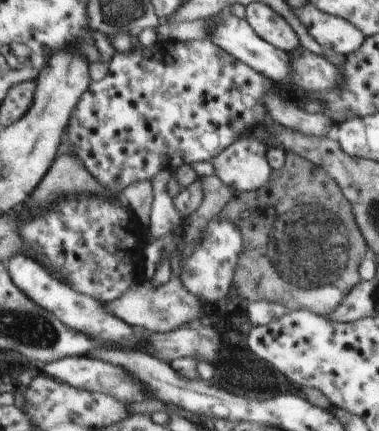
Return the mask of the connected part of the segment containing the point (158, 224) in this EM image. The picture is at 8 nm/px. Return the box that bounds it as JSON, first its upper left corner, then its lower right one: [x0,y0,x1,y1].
[149,170,184,240]

